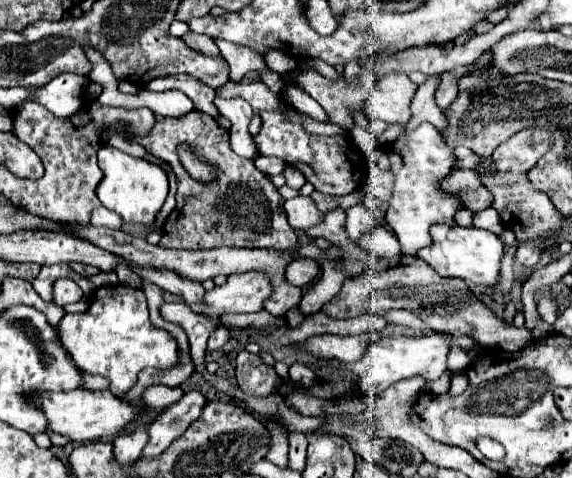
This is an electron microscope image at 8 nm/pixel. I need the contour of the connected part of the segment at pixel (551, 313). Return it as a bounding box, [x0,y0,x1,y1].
[538,297,556,323]

